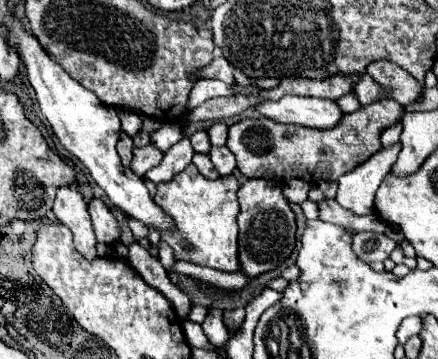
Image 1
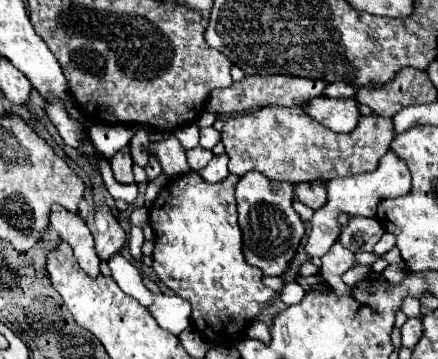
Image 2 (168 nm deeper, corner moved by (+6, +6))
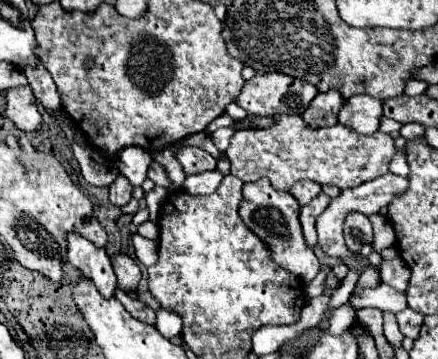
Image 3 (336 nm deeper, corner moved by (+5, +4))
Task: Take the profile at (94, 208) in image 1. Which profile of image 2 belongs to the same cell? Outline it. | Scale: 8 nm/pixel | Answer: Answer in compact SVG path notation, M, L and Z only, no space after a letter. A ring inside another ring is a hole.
M98 206L94 210L94 228L96 230L92 230L92 236L96 240L96 252L100 260L108 262L126 244L126 234L108 206Z

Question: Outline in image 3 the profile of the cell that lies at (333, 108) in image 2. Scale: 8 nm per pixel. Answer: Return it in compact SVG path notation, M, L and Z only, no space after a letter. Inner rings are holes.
M367 94L351 96L343 100L343 106L337 114L337 120L359 134L371 134L379 130L379 120L383 116L381 100L375 100Z

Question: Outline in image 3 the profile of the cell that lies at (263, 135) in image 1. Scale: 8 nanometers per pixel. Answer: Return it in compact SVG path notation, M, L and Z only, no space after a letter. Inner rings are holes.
M275 114L273 126L261 130L237 130L225 154L231 160L231 174L243 182L269 178L275 190L289 190L299 180L353 188L389 170L397 148L391 134L375 132L369 136L347 130L343 124L311 128L299 114Z

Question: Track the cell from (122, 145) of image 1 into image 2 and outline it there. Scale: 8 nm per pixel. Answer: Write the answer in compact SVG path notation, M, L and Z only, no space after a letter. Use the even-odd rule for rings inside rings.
M124 146L120 152L116 152L114 158L110 160L110 164L112 164L114 178L120 184L132 184L134 182L134 176L132 176L132 158L130 158L128 146Z

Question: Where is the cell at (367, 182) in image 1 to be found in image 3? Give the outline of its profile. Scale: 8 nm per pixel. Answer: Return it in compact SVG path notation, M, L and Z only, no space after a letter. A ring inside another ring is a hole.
M349 302L339 306L339 308L333 308L331 314L329 314L329 332L339 334L339 332L347 330L353 324L355 318L357 318L355 310L353 310L353 306Z

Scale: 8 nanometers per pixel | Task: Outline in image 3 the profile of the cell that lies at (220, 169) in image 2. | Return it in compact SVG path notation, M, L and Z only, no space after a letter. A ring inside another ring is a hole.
M207 170L207 172L201 172L201 174L193 174L193 176L187 176L187 180L183 182L183 188L189 192L189 194L211 194L217 190L217 186L221 184L223 180L223 174L219 170Z

